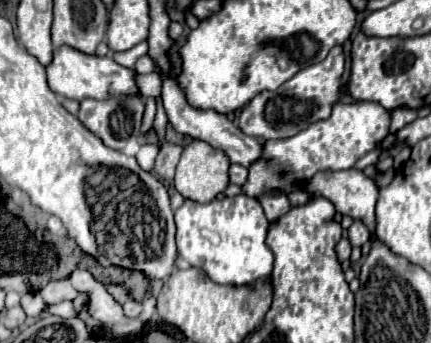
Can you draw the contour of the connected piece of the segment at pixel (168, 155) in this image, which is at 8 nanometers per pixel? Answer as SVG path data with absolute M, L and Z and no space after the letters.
M171 142L161 144L159 156L157 156L155 168L153 168L161 180L173 182L175 168L177 168L177 162L181 158L181 152L183 152L183 146L179 146L179 144L171 144Z

